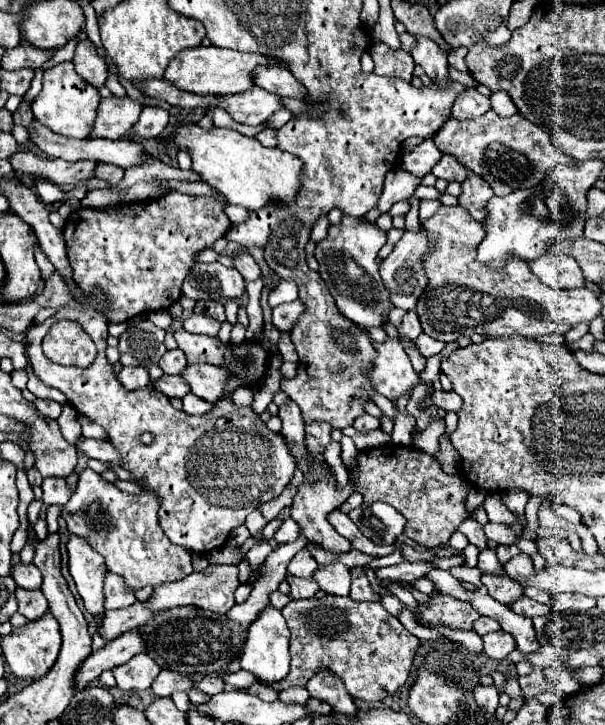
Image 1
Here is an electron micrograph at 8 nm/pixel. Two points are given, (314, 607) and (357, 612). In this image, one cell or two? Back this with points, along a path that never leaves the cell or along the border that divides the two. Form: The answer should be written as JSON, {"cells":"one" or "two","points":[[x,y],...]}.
{"cells":"one","points":[[336,613]]}

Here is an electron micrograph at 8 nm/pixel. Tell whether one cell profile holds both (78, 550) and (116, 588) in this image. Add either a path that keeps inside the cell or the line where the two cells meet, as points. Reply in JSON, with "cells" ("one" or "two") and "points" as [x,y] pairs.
{"cells":"two","points":[[106,610],[105,595],[103,592],[103,588],[104,581],[108,571]]}

